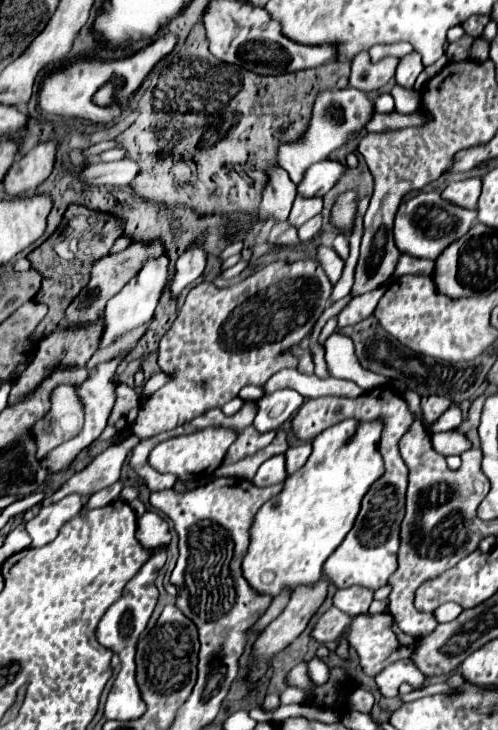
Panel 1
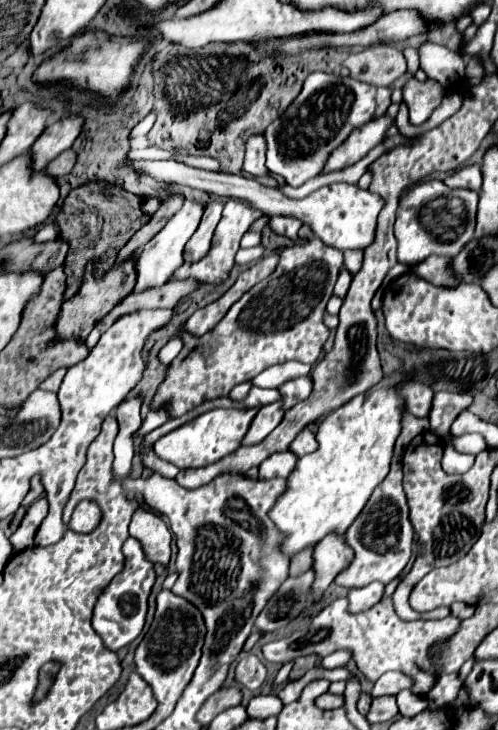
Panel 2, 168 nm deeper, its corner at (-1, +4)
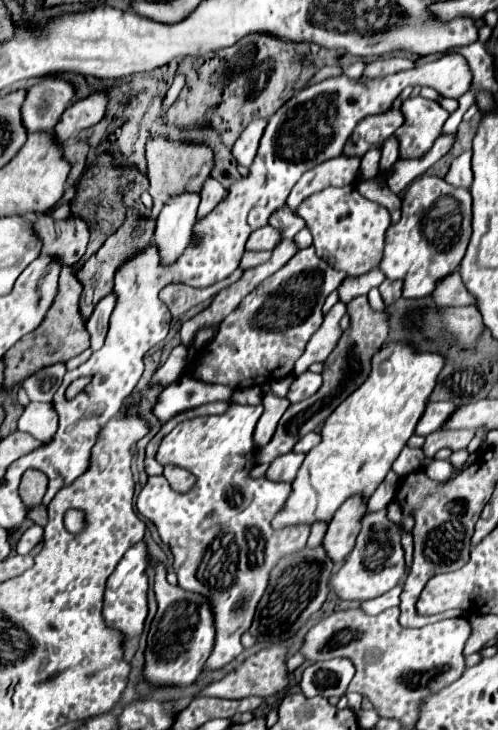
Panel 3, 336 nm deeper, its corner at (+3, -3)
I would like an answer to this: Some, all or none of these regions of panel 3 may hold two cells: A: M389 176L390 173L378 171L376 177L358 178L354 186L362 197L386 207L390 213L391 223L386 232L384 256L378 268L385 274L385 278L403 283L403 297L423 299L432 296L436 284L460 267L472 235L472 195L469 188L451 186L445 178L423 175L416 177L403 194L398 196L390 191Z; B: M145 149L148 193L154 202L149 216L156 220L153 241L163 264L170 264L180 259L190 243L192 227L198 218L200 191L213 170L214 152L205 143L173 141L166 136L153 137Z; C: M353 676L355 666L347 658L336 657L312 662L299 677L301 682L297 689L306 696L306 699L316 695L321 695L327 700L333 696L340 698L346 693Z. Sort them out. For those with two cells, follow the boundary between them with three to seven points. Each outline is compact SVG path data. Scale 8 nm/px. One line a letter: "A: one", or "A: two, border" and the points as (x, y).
A: two, border (401, 196), (399, 218), (395, 223), (390, 224)
B: two, border (199, 194), (192, 191), (183, 191), (172, 195), (162, 205), (156, 220)
C: one

